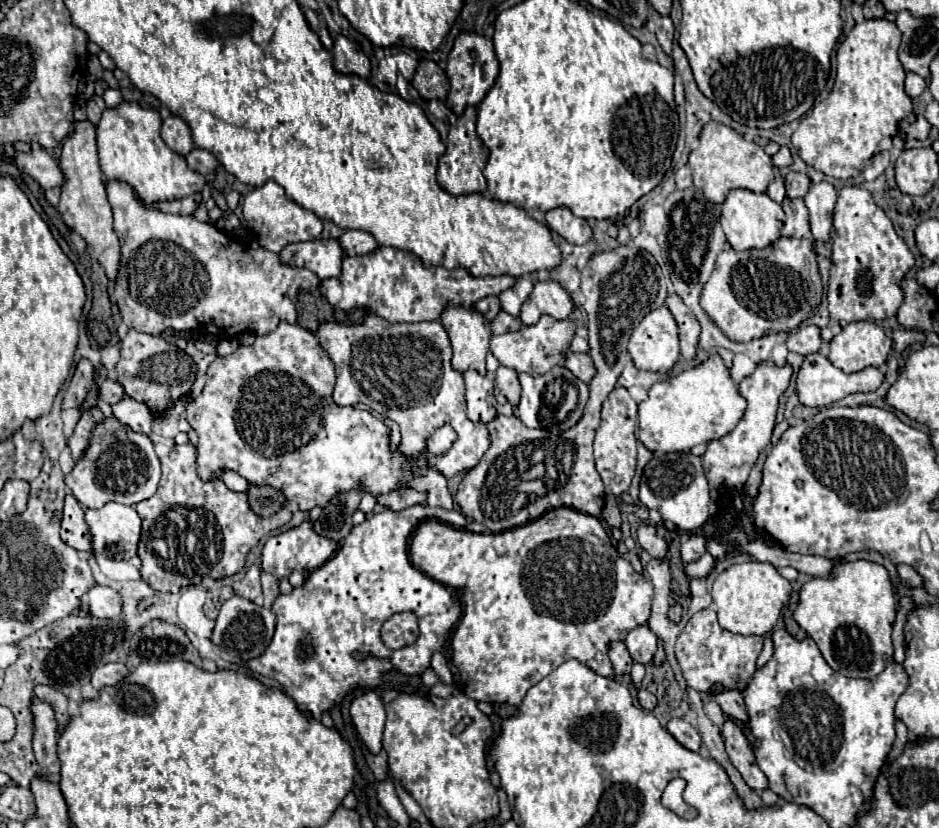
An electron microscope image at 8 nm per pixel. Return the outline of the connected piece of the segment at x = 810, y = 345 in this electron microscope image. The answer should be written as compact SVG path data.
M801 324L797 330L793 330L785 342L785 346L791 350L791 352L797 352L797 354L813 354L813 352L819 352L821 350L821 344L823 344L823 338L819 334L819 328L813 326L813 324Z

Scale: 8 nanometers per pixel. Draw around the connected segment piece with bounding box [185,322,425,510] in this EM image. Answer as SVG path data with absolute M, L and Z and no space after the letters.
M281 322L277 326L275 332L263 336L263 338L255 338L253 344L249 346L239 346L233 354L229 356L219 356L215 358L211 364L209 364L209 370L207 370L207 384L203 388L203 392L193 398L185 410L185 418L187 422L191 424L193 430L197 430L199 434L199 444L197 444L197 450L199 450L199 476L203 480L209 480L211 476L221 476L221 470L223 468L231 468L235 472L239 472L241 476L247 478L247 482L255 484L255 486L261 486L261 484L269 484L273 488L279 488L287 500L293 500L299 504L301 510L311 510L313 506L321 506L325 508L327 502L337 496L341 490L353 490L357 488L359 484L365 486L365 490L373 496L377 494L383 494L383 492L391 492L391 490L397 490L401 488L409 478L409 470L417 470L417 468L425 468L425 462L423 460L417 460L417 458L405 458L401 456L397 450L391 454L389 452L389 428L377 420L375 416L371 416L369 412L365 410L357 410L353 406L337 406L335 402L327 402L327 400L333 400L331 394L333 394L333 386L335 386L335 368L333 368L333 362L329 360L327 352L321 348L321 344L317 342L317 338L313 336L313 332L297 326L297 324L287 324L287 322Z

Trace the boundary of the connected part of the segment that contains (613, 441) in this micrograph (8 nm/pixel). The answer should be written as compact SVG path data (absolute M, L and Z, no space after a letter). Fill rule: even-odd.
M617 386L613 392L609 392L607 400L603 402L601 408L601 426L597 430L595 436L595 466L597 472L605 484L605 494L617 494L617 501L621 512L633 513L634 508L641 508L637 505L627 505L620 501L619 494L629 490L631 486L631 478L635 474L635 462L637 462L637 440L635 440L635 426L637 426L637 402L631 398L631 394L627 392L627 388Z

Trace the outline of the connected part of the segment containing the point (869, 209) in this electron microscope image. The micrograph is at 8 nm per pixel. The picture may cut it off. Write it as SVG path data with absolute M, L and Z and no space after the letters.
M859 186L839 188L833 228L837 232L837 238L833 240L833 266L829 278L829 314L841 324L855 320L885 320L889 316L895 316L897 308L903 302L903 290L899 282L903 280L905 272L913 268L915 260L909 248L905 246L905 242L895 234L891 220L885 216L885 212L879 206L875 206L869 190Z

